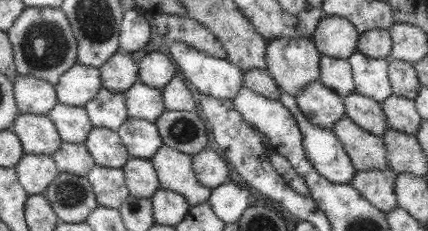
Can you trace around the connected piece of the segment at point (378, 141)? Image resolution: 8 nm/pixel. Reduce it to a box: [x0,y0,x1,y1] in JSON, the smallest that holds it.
[333,115,391,170]

